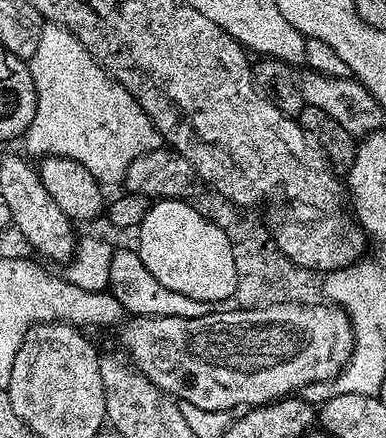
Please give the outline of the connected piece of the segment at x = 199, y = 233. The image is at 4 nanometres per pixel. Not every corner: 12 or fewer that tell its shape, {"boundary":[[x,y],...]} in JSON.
{"boundary":[[181,198],[147,205],[144,267],[172,292],[222,304],[234,245]]}

